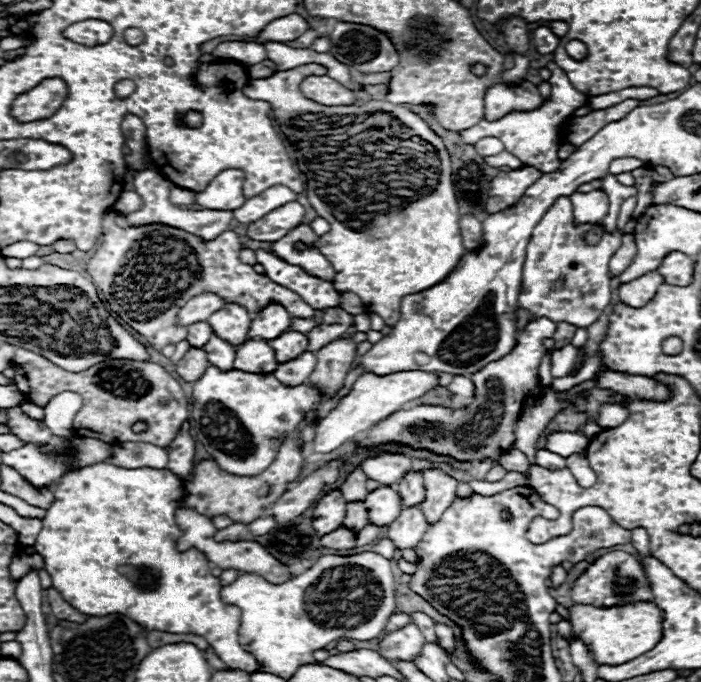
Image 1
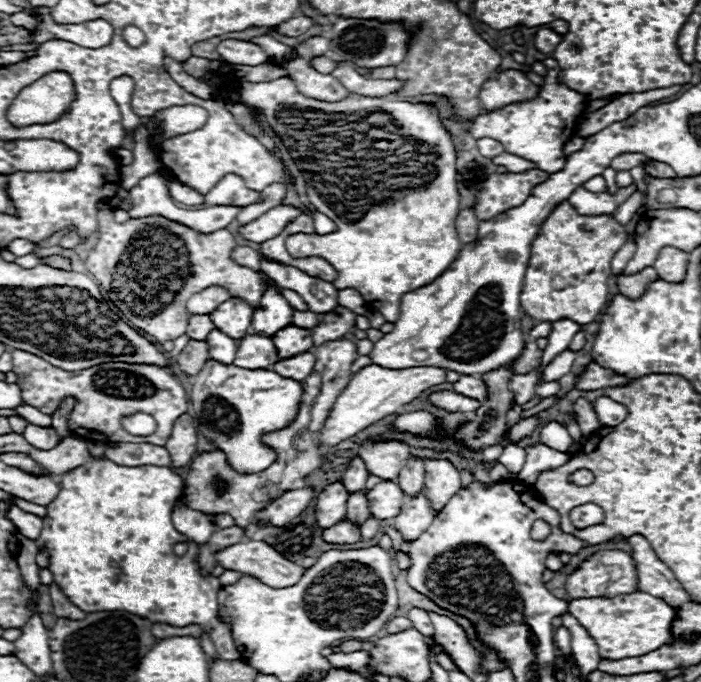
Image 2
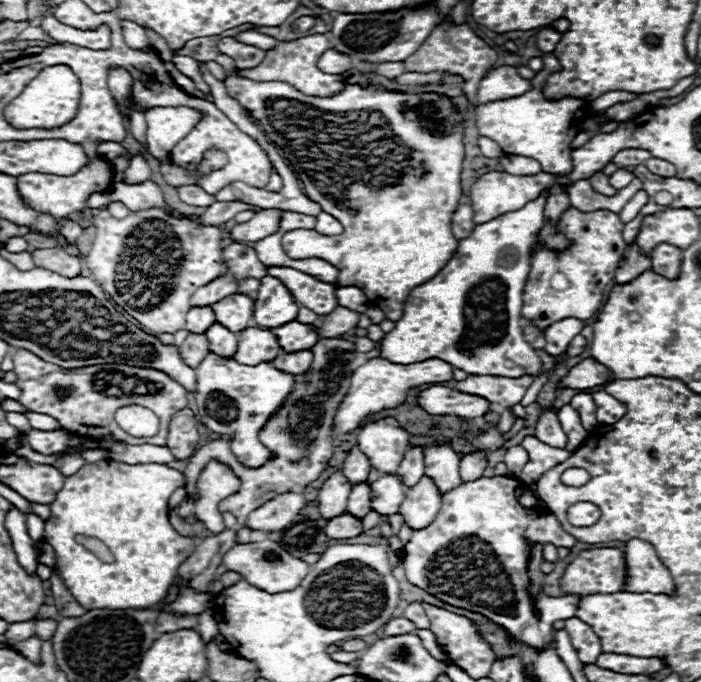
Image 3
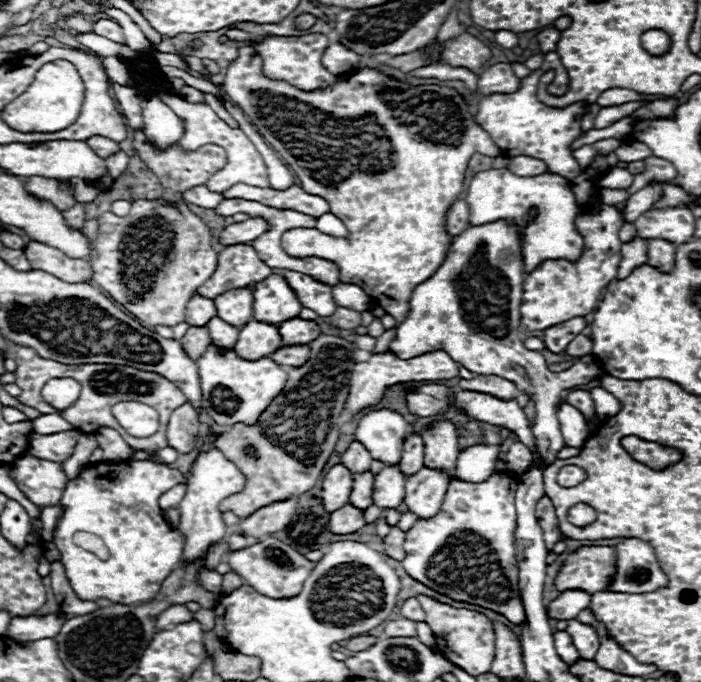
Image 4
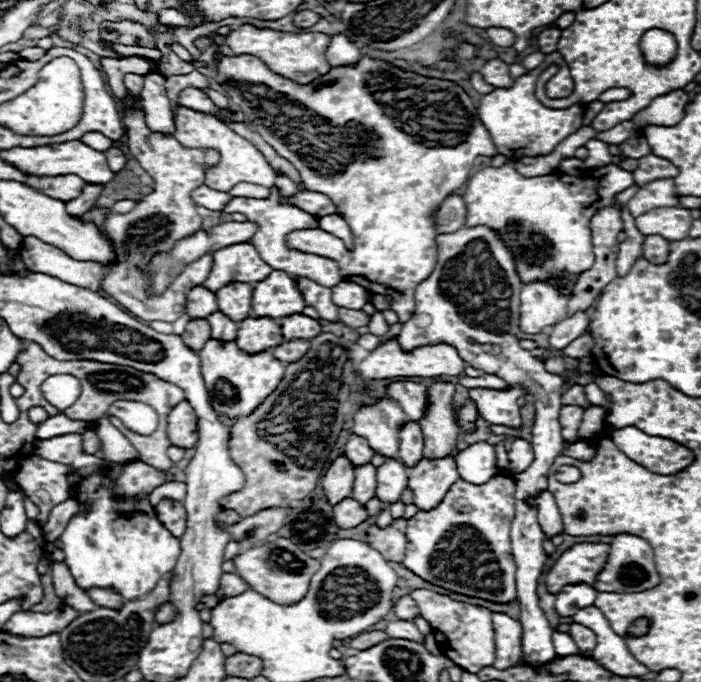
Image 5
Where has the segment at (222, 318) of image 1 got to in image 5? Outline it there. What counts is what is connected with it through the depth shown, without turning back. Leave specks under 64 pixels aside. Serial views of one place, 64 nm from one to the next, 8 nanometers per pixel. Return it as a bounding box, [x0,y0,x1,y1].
[216,282,252,322]

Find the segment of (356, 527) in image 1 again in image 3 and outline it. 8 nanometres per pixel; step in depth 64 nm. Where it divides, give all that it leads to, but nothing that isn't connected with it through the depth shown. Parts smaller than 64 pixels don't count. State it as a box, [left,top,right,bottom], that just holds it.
[348,482,372,518]

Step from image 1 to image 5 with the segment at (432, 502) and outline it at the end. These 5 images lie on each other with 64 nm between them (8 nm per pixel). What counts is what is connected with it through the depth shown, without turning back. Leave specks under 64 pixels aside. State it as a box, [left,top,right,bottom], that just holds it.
[418,376,458,458]

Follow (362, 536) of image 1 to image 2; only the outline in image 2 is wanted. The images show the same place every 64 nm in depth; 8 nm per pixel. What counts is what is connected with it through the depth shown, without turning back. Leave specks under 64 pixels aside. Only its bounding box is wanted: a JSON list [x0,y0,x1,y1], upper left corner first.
[360,516,380,540]

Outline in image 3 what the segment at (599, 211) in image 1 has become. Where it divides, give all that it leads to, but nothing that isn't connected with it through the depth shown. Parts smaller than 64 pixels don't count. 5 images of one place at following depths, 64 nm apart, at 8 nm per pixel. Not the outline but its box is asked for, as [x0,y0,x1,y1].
[568,178,642,212]

